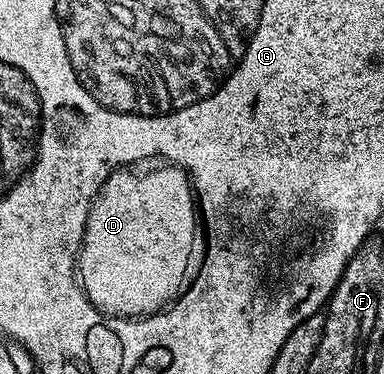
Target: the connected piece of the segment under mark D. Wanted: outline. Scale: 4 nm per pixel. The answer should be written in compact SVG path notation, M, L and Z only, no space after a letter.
M161 165L149 173L113 171L88 213L84 241L78 255L78 278L85 295L102 314L116 318L144 318L172 304L186 284L195 245L199 211L192 180L179 167Z

